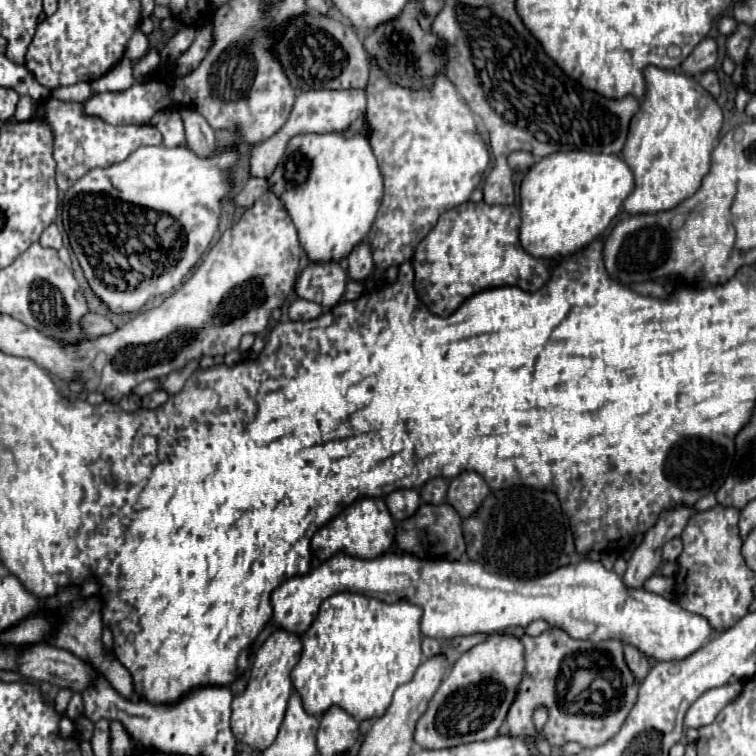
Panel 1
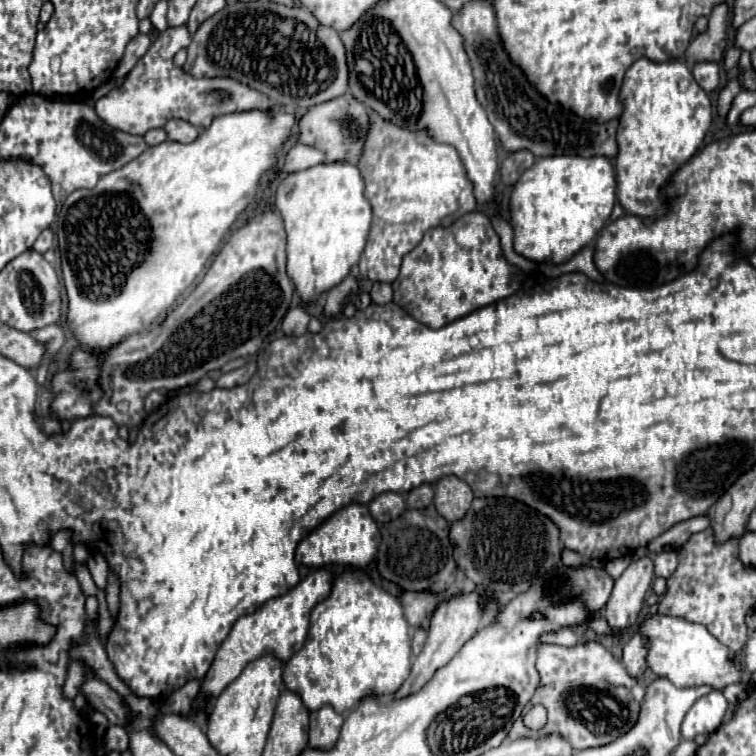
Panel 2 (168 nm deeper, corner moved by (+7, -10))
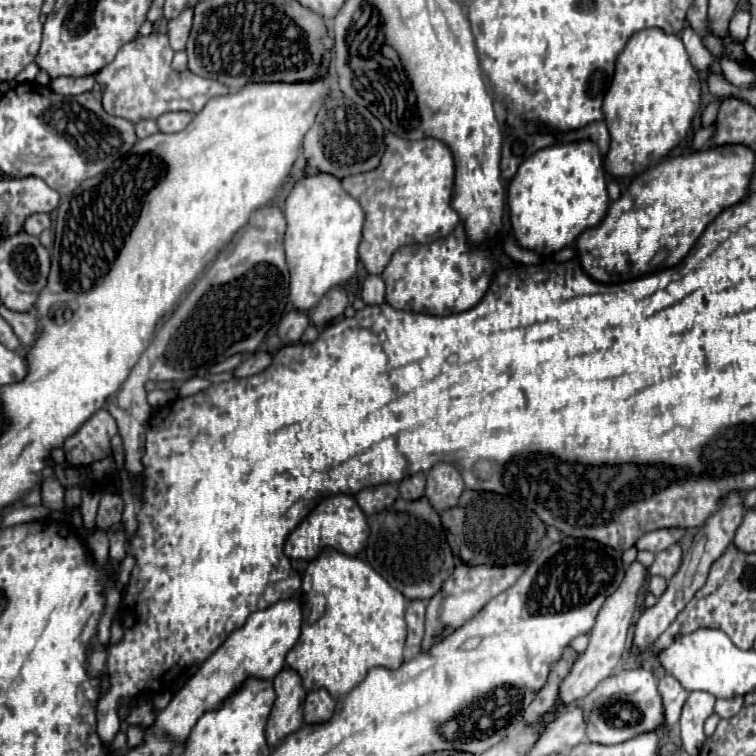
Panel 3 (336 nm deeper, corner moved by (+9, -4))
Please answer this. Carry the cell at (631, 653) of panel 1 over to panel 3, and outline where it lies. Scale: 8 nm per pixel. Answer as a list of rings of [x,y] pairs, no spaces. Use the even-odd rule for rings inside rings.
[[[729,493],[729,497],[725,499],[723,507],[713,513],[707,523],[703,527],[699,527],[685,559],[683,559],[683,565],[681,569],[673,575],[673,579],[669,581],[669,587],[667,591],[657,599],[657,603],[649,609],[645,609],[639,617],[639,621],[635,623],[635,639],[633,639],[633,647],[635,651],[647,651],[655,639],[675,621],[675,617],[685,609],[685,605],[695,597],[695,593],[705,585],[707,581],[707,573],[711,569],[711,565],[725,553],[725,549],[733,543],[733,535],[735,535],[735,529],[741,525],[741,519],[743,519],[743,495],[739,493]]]

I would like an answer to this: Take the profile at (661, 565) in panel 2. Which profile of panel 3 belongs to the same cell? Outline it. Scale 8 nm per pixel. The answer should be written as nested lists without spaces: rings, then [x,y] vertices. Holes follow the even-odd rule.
[[[675,543],[669,549],[657,553],[653,565],[649,567],[651,575],[661,575],[665,579],[671,579],[681,565],[681,555],[683,555],[683,549],[681,549],[679,543]]]

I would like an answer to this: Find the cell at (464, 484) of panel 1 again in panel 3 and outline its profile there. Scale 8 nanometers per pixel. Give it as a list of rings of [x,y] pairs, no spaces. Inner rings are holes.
[[[435,463],[427,473],[425,497],[437,513],[457,505],[463,493],[461,473],[451,463]]]

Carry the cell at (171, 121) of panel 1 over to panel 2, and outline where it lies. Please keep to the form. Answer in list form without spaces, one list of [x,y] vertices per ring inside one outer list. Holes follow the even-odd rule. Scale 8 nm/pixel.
[[[151,129],[151,131],[145,133],[145,141],[147,141],[149,147],[155,147],[155,145],[167,141],[167,135],[165,135],[163,129]]]

